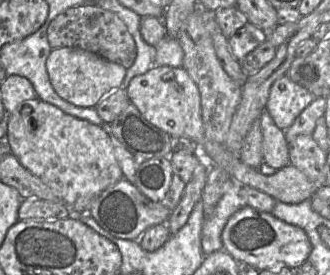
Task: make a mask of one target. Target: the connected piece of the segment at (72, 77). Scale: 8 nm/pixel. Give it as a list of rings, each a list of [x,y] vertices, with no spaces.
[[[73,47],[52,49],[46,68],[53,88],[64,100],[79,107],[96,107],[114,90],[123,87],[127,68],[102,56]]]

